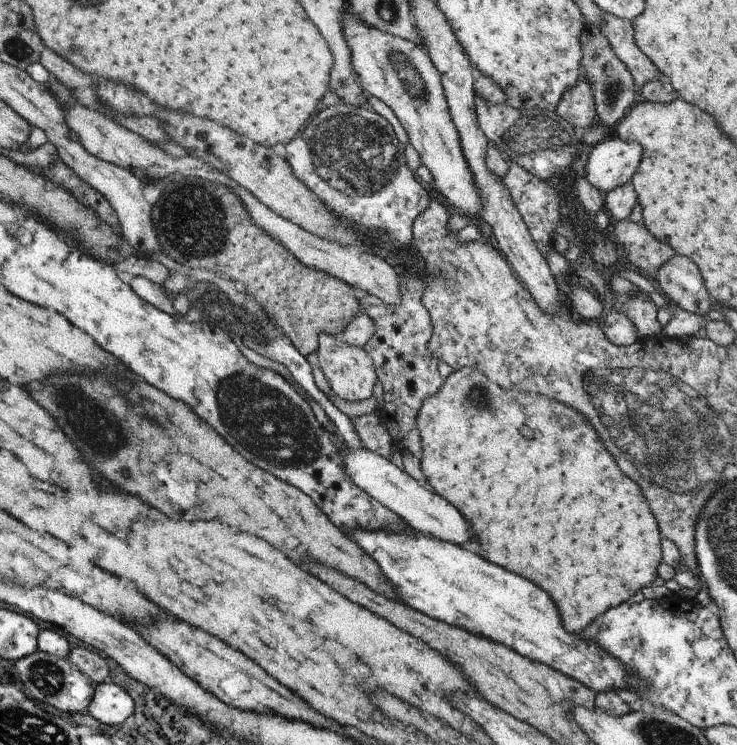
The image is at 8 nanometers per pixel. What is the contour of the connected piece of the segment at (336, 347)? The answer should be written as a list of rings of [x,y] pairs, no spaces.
[[[320,334],[317,355],[320,368],[335,396],[348,402],[362,402],[373,396],[377,375],[372,358],[364,352],[363,348],[348,346],[340,336]]]

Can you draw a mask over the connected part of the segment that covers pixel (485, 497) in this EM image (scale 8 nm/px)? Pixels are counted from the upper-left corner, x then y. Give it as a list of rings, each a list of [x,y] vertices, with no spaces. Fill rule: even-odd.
[[[465,367],[465,368],[462,368],[462,369],[461,369],[461,370],[458,370],[458,371],[456,371],[456,372],[452,372],[452,373],[451,373],[451,374],[450,374],[450,376],[448,376],[448,378],[446,378],[446,381],[445,381],[445,382],[444,382],[444,383],[443,383],[443,386],[442,386],[442,387],[441,387],[441,388],[440,388],[440,391],[439,391],[439,392],[438,392],[438,393],[437,393],[437,394],[434,394],[434,395],[431,395],[431,396],[428,396],[428,397],[427,397],[427,398],[426,398],[426,399],[424,399],[424,403],[423,403],[423,404],[422,404],[422,407],[421,407],[421,408],[420,408],[420,411],[419,411],[419,414],[418,414],[418,417],[417,417],[417,418],[416,418],[416,422],[417,422],[417,428],[418,428],[418,430],[419,430],[419,434],[420,434],[420,439],[421,439],[421,448],[422,448],[422,457],[421,457],[421,459],[420,459],[420,466],[422,466],[422,472],[423,472],[423,473],[424,473],[424,475],[425,475],[425,476],[426,476],[426,479],[428,479],[428,483],[429,483],[429,484],[428,484],[428,487],[429,487],[429,488],[431,488],[431,489],[432,489],[432,490],[433,490],[433,491],[434,491],[434,492],[435,492],[435,493],[436,493],[436,494],[438,494],[438,495],[439,495],[439,496],[442,496],[442,498],[444,498],[444,500],[446,500],[446,501],[447,501],[447,502],[450,502],[450,504],[454,504],[454,506],[456,506],[456,508],[458,508],[458,510],[460,510],[460,512],[462,512],[462,514],[464,514],[464,516],[466,516],[466,520],[468,520],[468,522],[470,522],[470,524],[472,524],[472,530],[474,530],[474,544],[470,544],[470,543],[466,543],[466,544],[465,544],[465,545],[464,545],[464,546],[465,546],[465,549],[466,549],[466,550],[469,550],[469,551],[472,551],[472,552],[473,552],[473,553],[474,553],[474,554],[477,554],[477,555],[480,555],[480,556],[481,556],[481,557],[484,557],[484,558],[486,558],[486,560],[490,560],[490,562],[494,562],[494,564],[500,564],[500,566],[502,566],[502,568],[506,568],[506,570],[510,570],[510,572],[516,572],[516,574],[522,574],[522,576],[524,576],[524,578],[528,578],[528,580],[532,580],[532,582],[534,582],[534,584],[536,584],[536,586],[540,586],[540,588],[544,588],[544,590],[546,590],[546,592],[548,592],[548,594],[550,594],[550,596],[552,596],[552,600],[554,600],[554,602],[556,602],[556,606],[558,606],[558,610],[560,610],[560,614],[562,614],[562,624],[564,624],[564,626],[566,626],[566,630],[570,630],[570,632],[569,632],[569,633],[572,633],[572,632],[578,632],[578,630],[582,630],[582,628],[584,628],[584,626],[588,626],[588,624],[590,624],[590,622],[592,622],[592,620],[594,620],[594,618],[596,618],[596,616],[600,616],[600,614],[604,614],[604,612],[606,612],[606,610],[608,610],[608,608],[614,608],[614,606],[618,606],[618,604],[622,604],[622,602],[626,602],[626,600],[628,600],[628,598],[630,598],[630,596],[634,596],[634,594],[636,594],[636,592],[638,592],[638,590],[642,590],[642,589],[643,589],[643,588],[644,588],[644,587],[649,587],[649,586],[650,586],[650,585],[651,585],[651,584],[652,584],[652,582],[654,582],[654,580],[656,580],[656,577],[657,577],[657,576],[658,576],[658,573],[657,573],[657,568],[658,568],[658,565],[659,565],[659,564],[660,564],[660,563],[661,563],[661,562],[662,562],[662,561],[661,561],[661,560],[662,560],[662,549],[661,549],[661,548],[660,548],[660,540],[661,540],[661,533],[660,533],[660,530],[659,530],[659,527],[658,527],[658,524],[657,524],[657,520],[656,520],[656,518],[654,518],[654,516],[652,516],[652,512],[650,512],[650,508],[648,508],[648,506],[649,506],[649,503],[648,503],[648,502],[646,502],[646,498],[645,498],[645,497],[644,497],[644,496],[643,496],[643,493],[642,493],[642,490],[641,490],[641,489],[640,489],[640,486],[638,486],[638,484],[637,484],[637,483],[636,483],[636,482],[634,482],[634,481],[632,481],[632,480],[630,480],[630,478],[628,478],[628,476],[625,476],[625,475],[624,475],[624,474],[622,474],[622,472],[621,472],[621,470],[620,470],[620,468],[618,468],[618,464],[616,464],[616,460],[614,460],[614,458],[612,458],[612,454],[610,454],[610,452],[608,452],[608,450],[606,450],[606,446],[604,446],[604,442],[602,442],[602,440],[600,440],[600,438],[598,438],[598,432],[596,432],[596,430],[594,430],[594,426],[592,426],[592,424],[590,424],[590,422],[586,422],[586,418],[584,418],[584,416],[582,416],[582,414],[580,414],[580,412],[576,412],[576,410],[574,410],[574,408],[572,408],[572,406],[566,406],[566,404],[562,404],[562,402],[556,402],[556,400],[550,400],[550,398],[546,398],[546,396],[540,396],[540,394],[531,394],[531,393],[528,393],[528,392],[520,392],[520,391],[517,391],[517,390],[516,390],[516,392],[506,392],[506,390],[502,390],[502,388],[500,388],[500,386],[497,386],[497,385],[496,385],[496,384],[494,384],[494,382],[490,382],[490,380],[488,380],[488,378],[487,378],[487,377],[486,377],[486,376],[485,376],[485,375],[484,375],[484,374],[482,374],[482,372],[480,372],[480,370],[476,370],[476,369],[474,369],[474,368],[466,368],[466,367]],[[500,406],[504,406],[504,408],[502,408],[502,410],[504,410],[504,416],[502,416],[502,420],[504,420],[504,422],[502,422],[502,424],[492,424],[492,422],[494,422],[494,420],[500,420],[500,412],[498,412],[498,410],[500,410]],[[488,414],[490,414],[490,416],[492,416],[492,422],[490,422],[490,424],[488,424],[488,420],[480,420],[480,418],[488,418]]]

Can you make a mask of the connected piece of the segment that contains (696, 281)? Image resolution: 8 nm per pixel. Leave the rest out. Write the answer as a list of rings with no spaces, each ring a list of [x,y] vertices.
[[[672,256],[660,266],[654,283],[671,304],[707,319],[713,301],[698,266],[690,258]]]

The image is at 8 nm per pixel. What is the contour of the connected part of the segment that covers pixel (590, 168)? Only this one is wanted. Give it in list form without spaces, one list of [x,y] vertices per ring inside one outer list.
[[[611,135],[587,150],[580,171],[599,193],[610,194],[610,190],[631,183],[641,161],[640,144]]]

